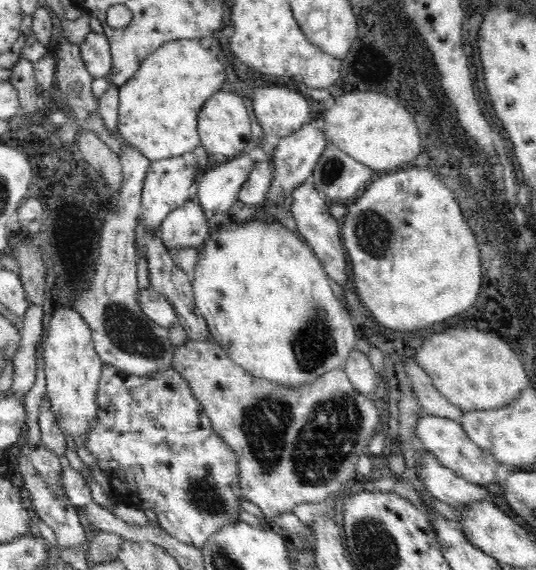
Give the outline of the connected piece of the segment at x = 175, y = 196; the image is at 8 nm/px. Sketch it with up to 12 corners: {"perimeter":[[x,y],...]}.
{"perimeter":[[181,154],[149,162],[146,229],[189,197],[196,168]]}

